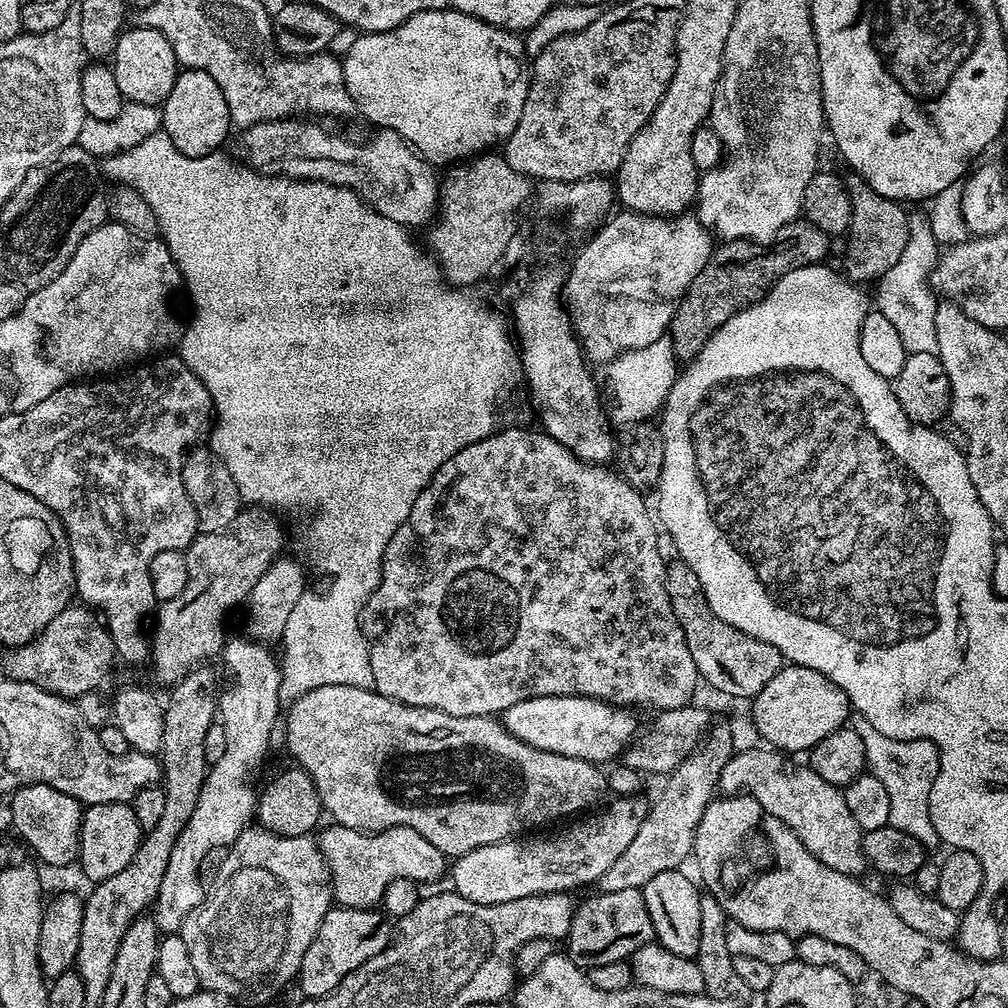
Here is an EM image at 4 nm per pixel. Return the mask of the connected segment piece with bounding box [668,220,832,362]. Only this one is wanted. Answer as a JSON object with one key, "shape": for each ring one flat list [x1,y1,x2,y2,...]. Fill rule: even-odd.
{"shape":[[798,220,787,233,788,238,779,239,764,254,754,256,744,262,724,265,710,264,702,274,694,278,676,305,674,318,668,335,677,359,687,362,700,352,705,342,734,314,756,304,767,295,769,289,791,270,804,268,806,265,821,263,827,259,831,237,827,232,818,230,805,220],[786,238,786,239,785,239]]}

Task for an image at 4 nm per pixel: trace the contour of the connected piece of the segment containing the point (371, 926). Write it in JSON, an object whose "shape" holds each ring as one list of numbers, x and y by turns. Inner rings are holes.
{"shape":[[339,906,329,908,326,918,322,918,322,926,318,926,318,934,314,934,302,958,299,995,304,998,328,996,340,985,342,978,346,978,346,974,358,970,362,962,370,962,374,954,382,954,393,935,393,925,383,911]]}

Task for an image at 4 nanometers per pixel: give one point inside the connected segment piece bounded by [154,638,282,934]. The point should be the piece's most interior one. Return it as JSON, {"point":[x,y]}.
{"point":[228,802]}

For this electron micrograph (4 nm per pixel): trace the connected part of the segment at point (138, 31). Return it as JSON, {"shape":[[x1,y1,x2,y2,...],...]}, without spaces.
{"shape":[[132,26,121,32,110,57,110,67,125,101,134,104,163,105,170,90,174,90,178,75,176,55,174,50,170,50,170,42,166,42,164,35,153,28]]}

